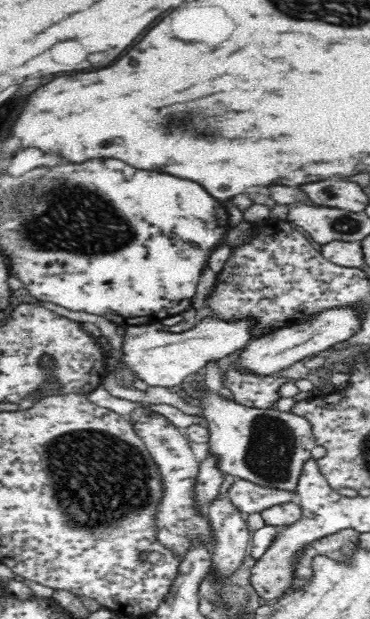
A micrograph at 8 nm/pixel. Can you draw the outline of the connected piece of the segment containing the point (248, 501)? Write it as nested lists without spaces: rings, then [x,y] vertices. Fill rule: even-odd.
[[[235,478],[225,496],[231,499],[245,516],[250,513],[261,513],[273,505],[298,499],[296,492],[264,488],[252,481],[239,478]]]

